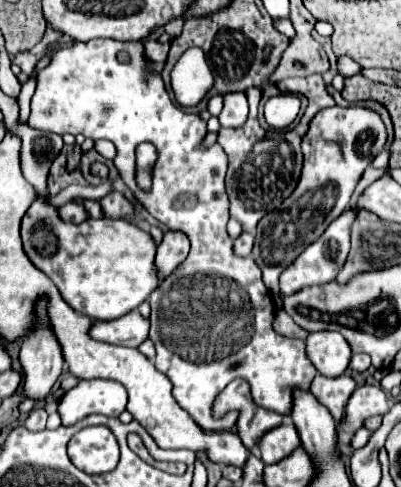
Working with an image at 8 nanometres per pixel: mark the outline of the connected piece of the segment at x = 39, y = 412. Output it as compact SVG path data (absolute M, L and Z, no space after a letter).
M37 408L29 414L29 418L25 420L25 428L29 432L39 432L39 430L45 430L45 420L47 420L47 412L43 408Z

